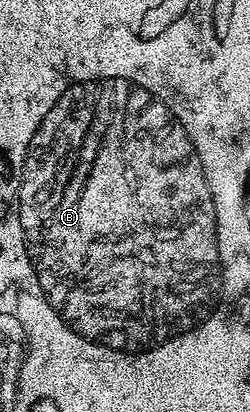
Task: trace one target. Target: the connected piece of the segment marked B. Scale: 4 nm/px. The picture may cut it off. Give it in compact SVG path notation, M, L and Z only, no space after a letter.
M114 76L112 78L99 78L96 82L78 82L62 92L59 100L51 108L51 112L47 112L47 116L39 124L39 128L29 145L25 166L21 170L21 187L17 193L17 209L21 216L21 226L25 229L25 246L29 249L29 259L33 261L33 282L37 282L37 294L41 294L41 302L45 302L45 306L49 306L49 314L53 314L53 318L57 318L57 322L61 322L61 326L65 326L65 330L69 330L69 334L73 334L73 338L81 338L81 342L86 342L88 346L97 346L97 350L123 352L123 356L135 356L139 352L150 350L153 346L160 346L162 342L174 338L176 334L182 334L199 326L204 318L208 318L217 309L221 297L221 257L217 247L217 221L215 220L213 197L209 191L201 161L183 128L183 124L179 124L175 115L154 94L147 92L139 84Z

